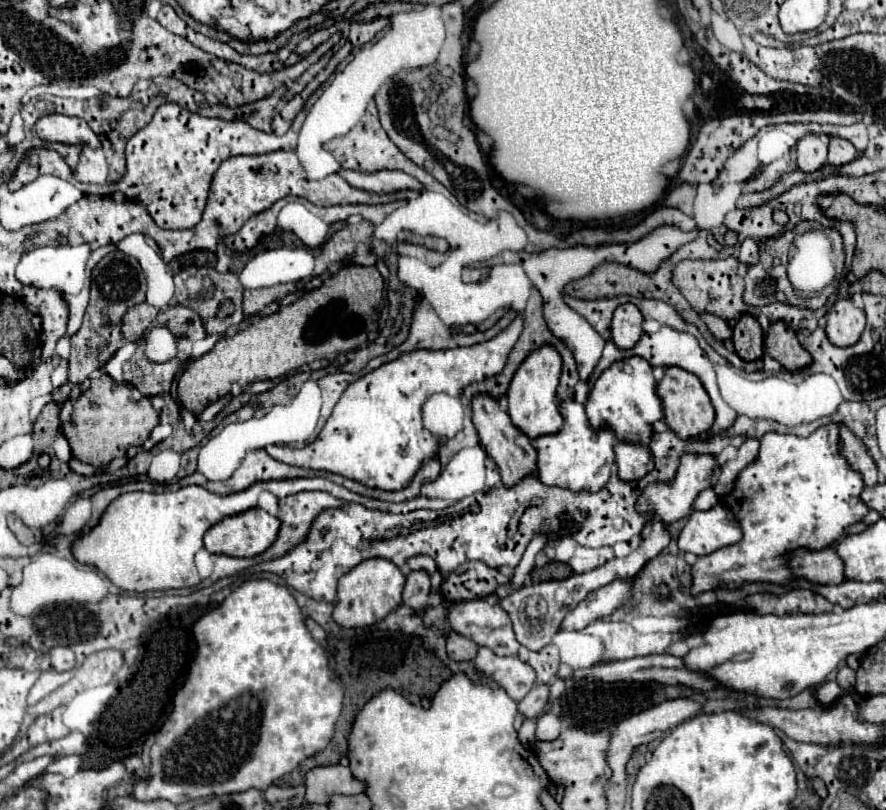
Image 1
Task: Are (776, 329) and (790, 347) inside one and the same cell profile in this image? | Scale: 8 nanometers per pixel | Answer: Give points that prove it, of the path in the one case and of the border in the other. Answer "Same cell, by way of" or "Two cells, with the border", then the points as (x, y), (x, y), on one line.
Same cell, by way of (784, 338)

